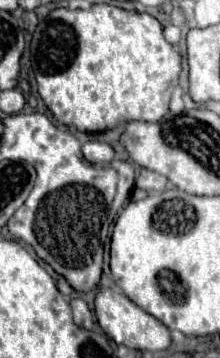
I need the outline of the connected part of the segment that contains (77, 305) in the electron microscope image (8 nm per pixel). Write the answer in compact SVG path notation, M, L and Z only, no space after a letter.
M74 298L74 300L70 300L70 304L72 304L72 312L74 312L74 322L80 328L90 330L94 326L94 318L92 318L92 312L90 312L88 304L82 298Z

